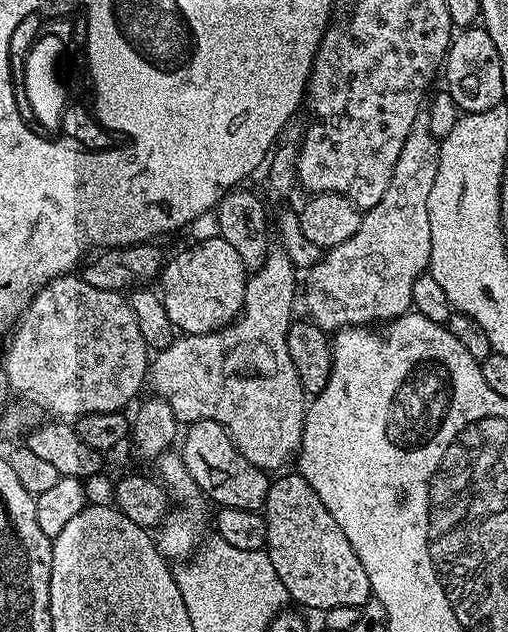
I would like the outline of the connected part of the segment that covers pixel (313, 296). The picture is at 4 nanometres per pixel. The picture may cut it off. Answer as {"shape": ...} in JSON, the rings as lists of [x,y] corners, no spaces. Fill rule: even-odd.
{"shape":[[[425,115],[418,116],[400,151],[400,159],[396,159],[384,199],[380,199],[376,207],[363,212],[360,227],[352,239],[344,239],[344,243],[325,250],[320,260],[305,274],[306,309],[310,312],[307,313],[309,320],[314,324],[327,331],[337,331],[348,329],[351,325],[373,326],[375,323],[395,321],[397,317],[411,312],[412,287],[430,267],[432,231],[428,223],[428,195],[432,191],[432,183],[436,183],[436,167],[440,167],[439,144],[439,138],[430,133],[428,119]]]}

